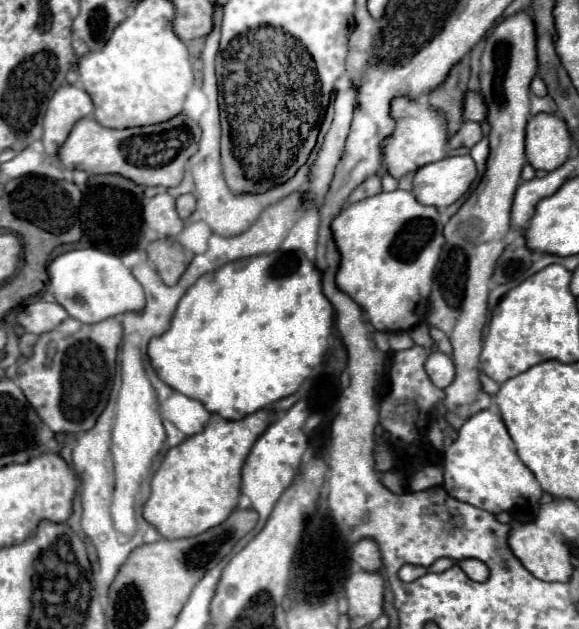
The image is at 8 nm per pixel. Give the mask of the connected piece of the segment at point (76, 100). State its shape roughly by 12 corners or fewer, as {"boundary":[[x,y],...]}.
{"boundary":[[52,95],[42,143],[56,159],[74,123],[92,115],[90,95]]}

